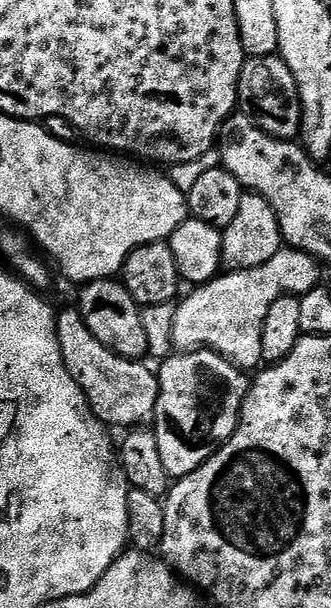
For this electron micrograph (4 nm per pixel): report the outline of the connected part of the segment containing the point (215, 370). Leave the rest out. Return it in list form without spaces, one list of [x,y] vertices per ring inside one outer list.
[[[186,350],[174,352],[160,363],[159,400],[155,415],[155,429],[159,440],[159,453],[167,467],[170,479],[180,480],[195,472],[205,461],[220,448],[223,443],[241,425],[241,409],[251,385],[251,378],[246,371],[237,367],[223,355],[214,350]]]

